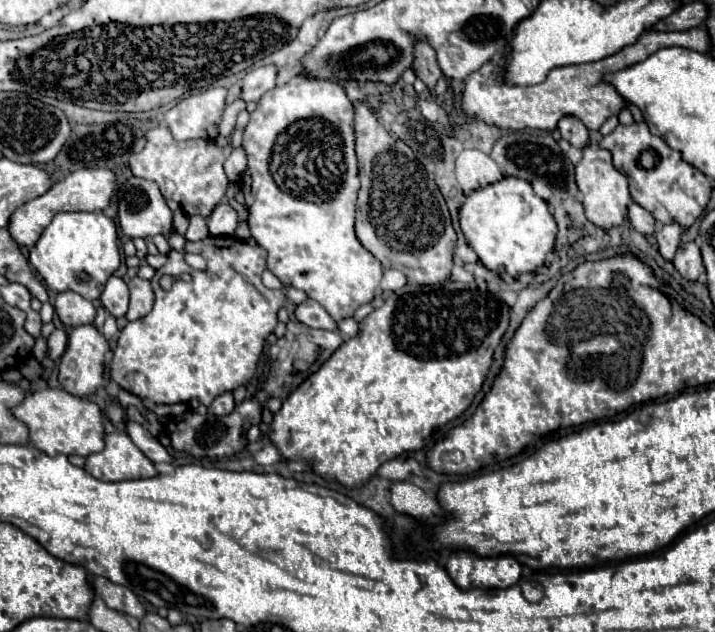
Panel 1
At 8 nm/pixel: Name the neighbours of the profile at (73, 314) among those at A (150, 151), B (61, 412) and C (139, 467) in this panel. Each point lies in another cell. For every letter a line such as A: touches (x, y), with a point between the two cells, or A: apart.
A: apart
B: apart
C: apart

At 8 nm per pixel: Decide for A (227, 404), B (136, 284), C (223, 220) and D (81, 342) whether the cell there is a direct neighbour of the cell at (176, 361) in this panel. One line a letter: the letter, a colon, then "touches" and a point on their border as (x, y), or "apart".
A: touches (219, 394)
B: touches (152, 305)
C: touches (219, 236)
D: touches (106, 363)

